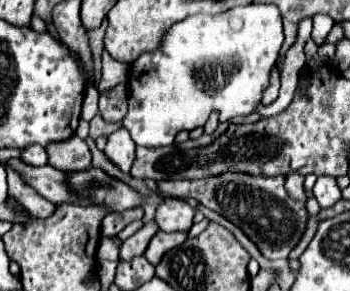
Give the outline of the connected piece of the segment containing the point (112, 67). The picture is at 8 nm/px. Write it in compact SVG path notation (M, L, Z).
M103 50L103 76L99 82L99 90L105 92L121 82L127 82L127 70L129 70L129 64L111 58L111 54Z

